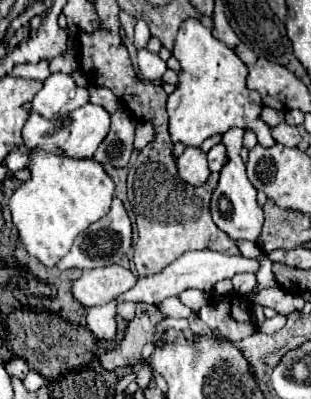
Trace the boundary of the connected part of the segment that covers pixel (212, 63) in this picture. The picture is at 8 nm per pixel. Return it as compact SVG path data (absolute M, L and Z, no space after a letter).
M197 18L185 20L179 32L179 42L175 42L171 54L181 64L179 84L167 98L169 134L173 144L181 142L183 146L199 146L209 136L223 134L229 128L253 130L263 148L275 144L271 128L261 120L263 102L259 92L245 86L247 66L231 48L213 38L209 28L205 28Z

